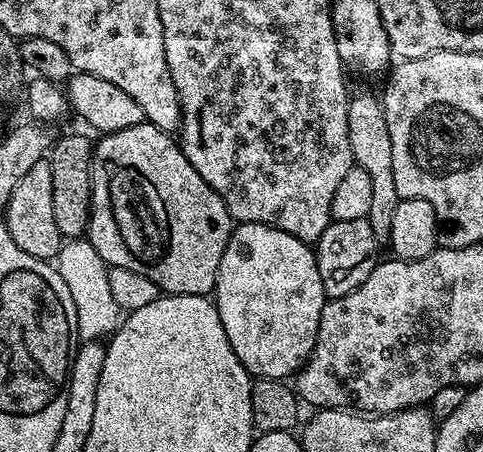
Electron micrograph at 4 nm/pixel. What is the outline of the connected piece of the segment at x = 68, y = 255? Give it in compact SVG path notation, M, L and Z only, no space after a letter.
M89 239L63 240L56 258L56 268L72 294L72 303L76 303L79 338L83 342L109 338L120 324L120 310L108 285L109 268L106 261L100 259L96 247L92 247Z

